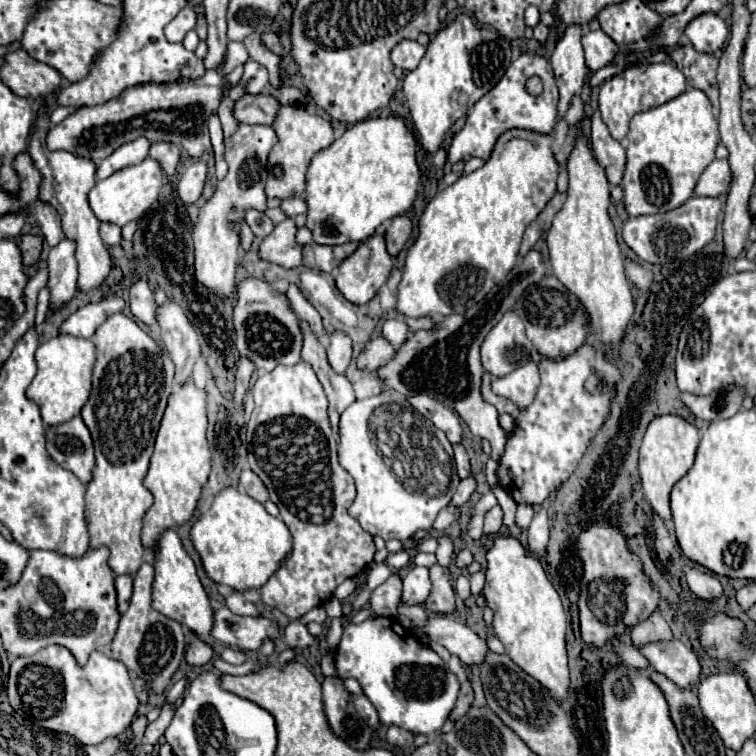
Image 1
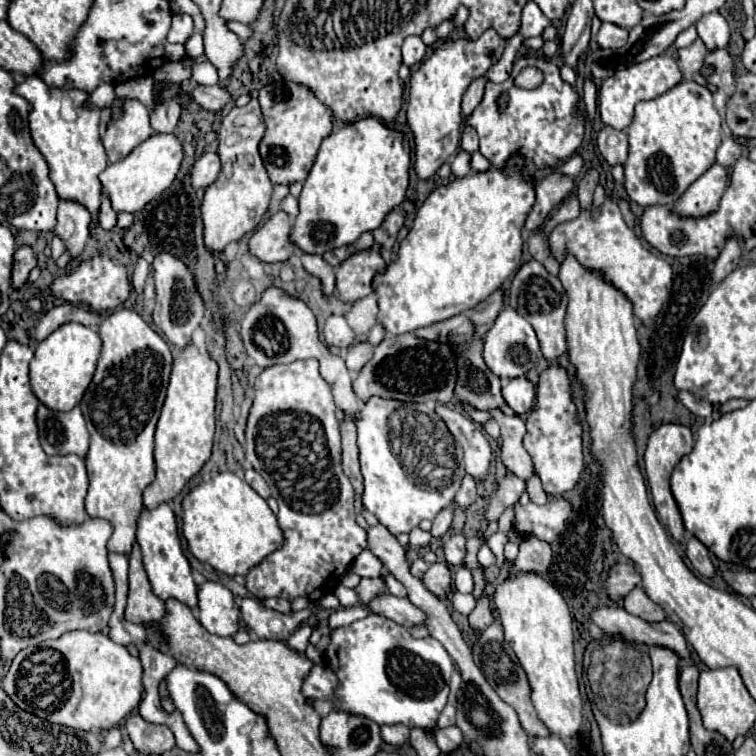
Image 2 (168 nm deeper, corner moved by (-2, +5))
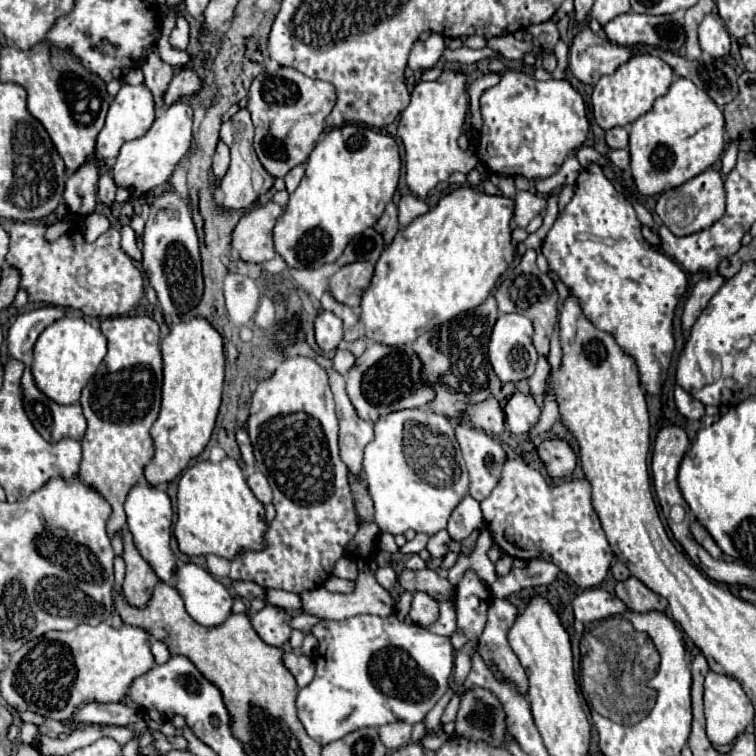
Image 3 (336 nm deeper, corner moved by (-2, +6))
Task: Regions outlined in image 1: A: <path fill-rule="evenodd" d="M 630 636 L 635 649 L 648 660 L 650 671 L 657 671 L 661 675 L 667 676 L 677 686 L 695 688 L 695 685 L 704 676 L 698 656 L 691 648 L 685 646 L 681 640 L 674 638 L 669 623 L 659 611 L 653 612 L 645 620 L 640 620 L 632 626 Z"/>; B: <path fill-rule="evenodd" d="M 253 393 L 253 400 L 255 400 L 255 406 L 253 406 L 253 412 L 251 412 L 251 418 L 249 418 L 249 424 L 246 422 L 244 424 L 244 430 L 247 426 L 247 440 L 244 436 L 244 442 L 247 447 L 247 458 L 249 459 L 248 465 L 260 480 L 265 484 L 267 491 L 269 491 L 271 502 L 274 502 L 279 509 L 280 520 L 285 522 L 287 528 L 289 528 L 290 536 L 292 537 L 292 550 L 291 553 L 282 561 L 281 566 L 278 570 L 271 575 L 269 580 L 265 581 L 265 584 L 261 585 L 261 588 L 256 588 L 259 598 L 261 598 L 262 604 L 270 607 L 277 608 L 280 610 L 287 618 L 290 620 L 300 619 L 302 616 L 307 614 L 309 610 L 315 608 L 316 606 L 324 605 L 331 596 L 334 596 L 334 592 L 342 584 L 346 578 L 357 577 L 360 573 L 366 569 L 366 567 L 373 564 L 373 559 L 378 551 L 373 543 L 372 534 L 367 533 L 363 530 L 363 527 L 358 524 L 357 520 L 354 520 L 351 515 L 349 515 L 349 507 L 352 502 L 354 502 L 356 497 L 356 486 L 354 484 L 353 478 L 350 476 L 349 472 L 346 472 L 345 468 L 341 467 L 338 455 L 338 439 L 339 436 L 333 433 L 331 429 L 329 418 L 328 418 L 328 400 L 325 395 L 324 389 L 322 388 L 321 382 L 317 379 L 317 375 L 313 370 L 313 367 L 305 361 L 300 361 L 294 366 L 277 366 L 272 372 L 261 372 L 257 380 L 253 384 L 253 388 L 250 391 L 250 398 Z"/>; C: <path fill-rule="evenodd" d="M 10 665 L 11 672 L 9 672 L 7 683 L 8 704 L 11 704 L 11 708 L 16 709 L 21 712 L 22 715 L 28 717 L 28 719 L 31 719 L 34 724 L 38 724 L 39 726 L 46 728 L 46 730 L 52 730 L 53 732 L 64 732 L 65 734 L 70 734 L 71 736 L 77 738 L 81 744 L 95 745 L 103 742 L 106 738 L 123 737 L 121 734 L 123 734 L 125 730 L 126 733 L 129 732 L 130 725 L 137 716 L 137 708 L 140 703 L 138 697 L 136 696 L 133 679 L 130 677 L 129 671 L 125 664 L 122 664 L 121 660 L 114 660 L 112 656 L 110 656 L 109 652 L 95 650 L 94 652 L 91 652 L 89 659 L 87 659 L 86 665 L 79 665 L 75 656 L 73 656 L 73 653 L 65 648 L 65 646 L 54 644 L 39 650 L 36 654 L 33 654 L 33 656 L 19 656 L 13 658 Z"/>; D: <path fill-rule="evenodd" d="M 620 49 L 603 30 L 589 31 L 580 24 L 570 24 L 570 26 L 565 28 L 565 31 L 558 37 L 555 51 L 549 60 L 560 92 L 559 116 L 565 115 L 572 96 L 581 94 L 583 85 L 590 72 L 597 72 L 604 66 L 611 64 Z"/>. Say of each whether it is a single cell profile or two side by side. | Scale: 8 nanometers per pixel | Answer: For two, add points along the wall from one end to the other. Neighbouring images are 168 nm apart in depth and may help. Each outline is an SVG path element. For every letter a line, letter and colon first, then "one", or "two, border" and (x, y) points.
A: two, border (673, 638), (653, 642), (634, 645)
B: one
C: one
D: two, border (585, 29), (581, 36), (581, 45), (585, 65), (589, 73)

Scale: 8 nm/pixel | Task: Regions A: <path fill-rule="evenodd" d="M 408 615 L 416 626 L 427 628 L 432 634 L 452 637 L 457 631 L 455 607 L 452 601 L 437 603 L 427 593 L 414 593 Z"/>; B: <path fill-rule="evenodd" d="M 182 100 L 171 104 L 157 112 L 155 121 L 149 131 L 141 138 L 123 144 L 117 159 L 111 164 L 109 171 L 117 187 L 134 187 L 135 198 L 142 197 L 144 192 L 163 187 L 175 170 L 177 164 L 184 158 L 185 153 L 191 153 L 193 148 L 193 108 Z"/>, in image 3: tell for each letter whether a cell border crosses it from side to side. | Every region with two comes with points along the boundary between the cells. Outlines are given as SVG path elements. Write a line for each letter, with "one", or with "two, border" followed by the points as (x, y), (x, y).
A: two, border (438, 603), (438, 615), (427, 628)
B: one

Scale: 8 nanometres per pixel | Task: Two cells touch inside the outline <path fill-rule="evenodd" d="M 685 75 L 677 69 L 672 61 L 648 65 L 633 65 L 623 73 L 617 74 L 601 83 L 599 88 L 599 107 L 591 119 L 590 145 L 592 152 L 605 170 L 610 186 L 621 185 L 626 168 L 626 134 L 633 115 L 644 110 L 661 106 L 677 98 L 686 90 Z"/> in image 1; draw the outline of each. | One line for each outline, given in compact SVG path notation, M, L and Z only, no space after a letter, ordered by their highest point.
M672 61L648 65L633 65L623 73L617 74L601 83L599 88L598 111L614 140L625 142L633 115L644 110L661 106L677 98L686 90L685 75Z
M595 111L591 119L590 145L592 152L605 170L610 186L621 185L626 168L625 142L614 140L609 129Z

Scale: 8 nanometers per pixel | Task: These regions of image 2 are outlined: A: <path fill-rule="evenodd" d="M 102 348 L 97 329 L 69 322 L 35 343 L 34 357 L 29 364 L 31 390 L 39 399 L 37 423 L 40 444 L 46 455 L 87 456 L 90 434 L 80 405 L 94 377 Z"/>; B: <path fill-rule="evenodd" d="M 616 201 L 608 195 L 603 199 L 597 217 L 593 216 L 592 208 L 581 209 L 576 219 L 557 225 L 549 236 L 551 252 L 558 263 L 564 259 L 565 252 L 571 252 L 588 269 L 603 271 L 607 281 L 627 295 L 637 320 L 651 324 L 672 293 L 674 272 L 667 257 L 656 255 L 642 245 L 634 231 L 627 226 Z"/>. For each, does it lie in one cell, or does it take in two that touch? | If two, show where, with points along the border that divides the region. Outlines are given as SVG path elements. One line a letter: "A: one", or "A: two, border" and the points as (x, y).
A: two, border (40, 404), (44, 404), (57, 411), (65, 411), (77, 406)
B: one

